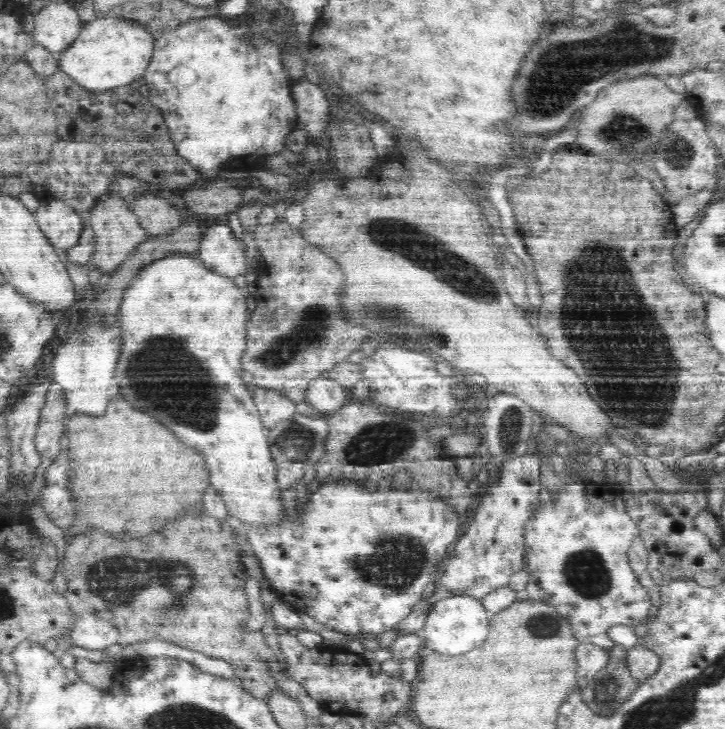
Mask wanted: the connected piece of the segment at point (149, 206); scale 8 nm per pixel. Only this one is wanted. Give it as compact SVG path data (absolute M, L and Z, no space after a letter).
M158 195L140 196L129 207L151 238L168 234L180 226L180 212Z

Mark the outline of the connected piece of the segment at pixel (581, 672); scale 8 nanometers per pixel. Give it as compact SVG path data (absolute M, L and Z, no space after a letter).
M578 643L575 648L575 657L578 688L583 689L592 682L594 675L607 665L609 651L594 643Z

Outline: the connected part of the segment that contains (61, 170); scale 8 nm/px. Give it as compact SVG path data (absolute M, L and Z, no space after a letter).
M60 140L55 142L46 160L30 163L23 171L30 178L32 193L41 201L61 200L76 212L86 214L96 204L96 200L109 192L118 168L104 162L104 152L100 146L87 141Z

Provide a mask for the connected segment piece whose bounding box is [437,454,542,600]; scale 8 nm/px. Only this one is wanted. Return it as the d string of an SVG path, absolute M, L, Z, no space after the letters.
M528 454L506 460L502 467L498 481L482 487L484 498L475 510L474 520L469 521L464 535L452 545L448 557L441 565L438 585L454 595L468 594L470 597L482 600L493 590L508 586L511 576L521 571L524 566L525 524L537 513L537 508L541 505L539 498L542 462L540 457Z

